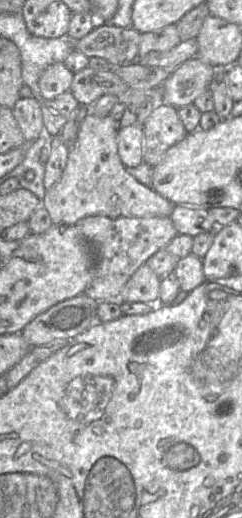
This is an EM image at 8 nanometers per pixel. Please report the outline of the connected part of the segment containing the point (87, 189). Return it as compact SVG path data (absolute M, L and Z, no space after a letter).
M89 112L81 123L77 139L69 149L67 163L61 178L45 191L42 205L47 209L54 225L75 225L88 216L118 217L170 217L174 204L158 194L152 187L145 186L128 173L121 162L117 145L118 122L109 115L98 117Z

